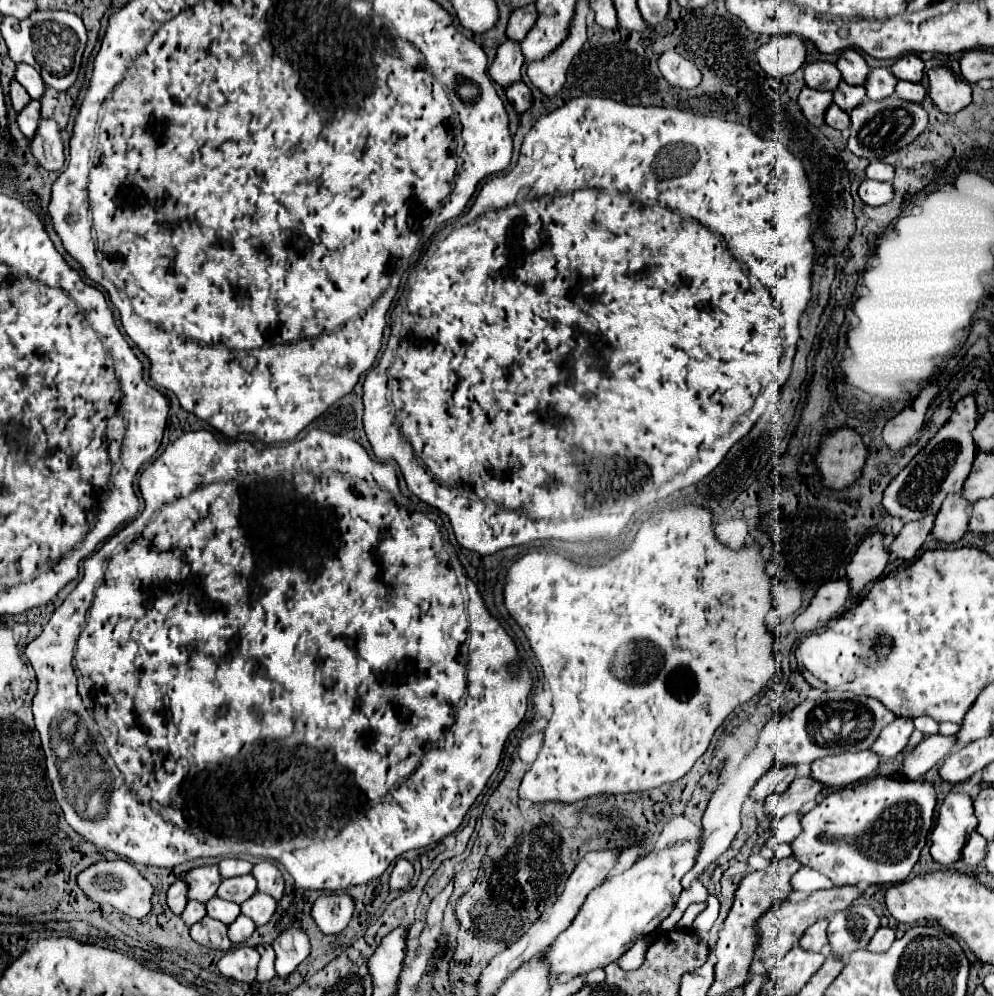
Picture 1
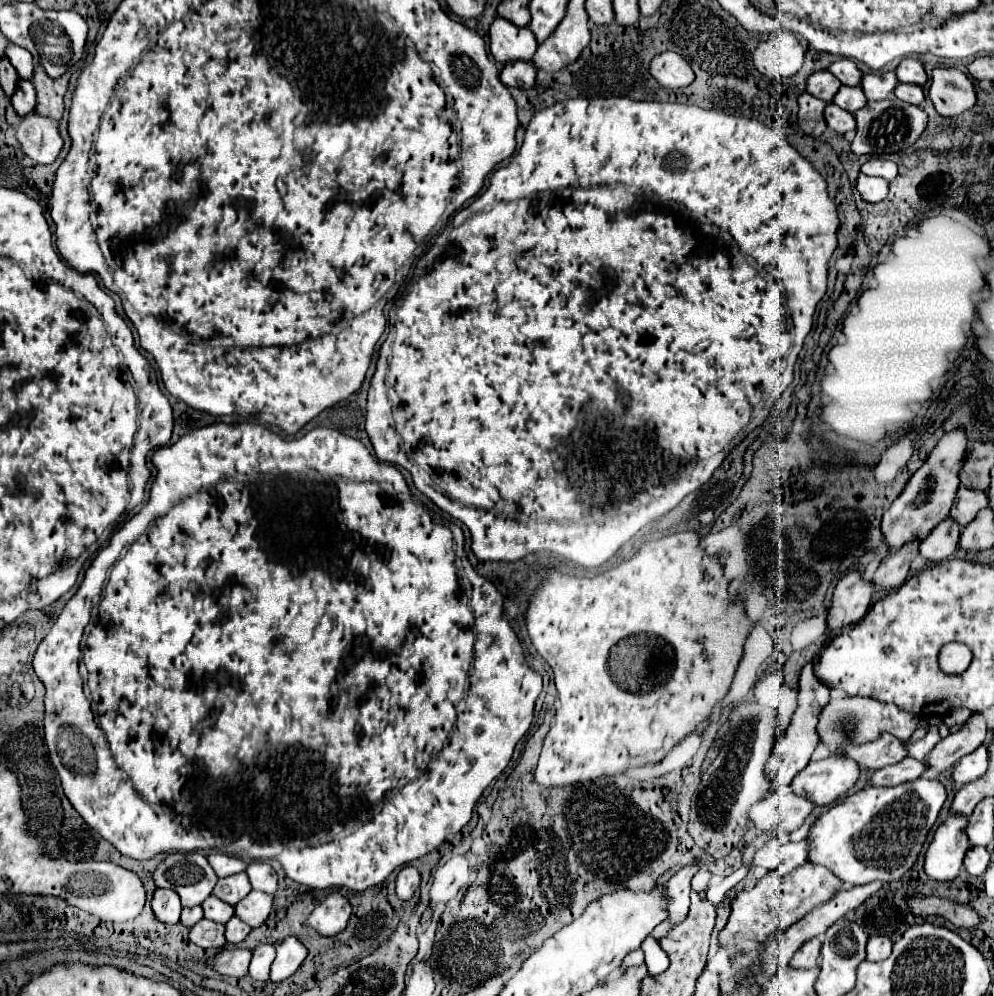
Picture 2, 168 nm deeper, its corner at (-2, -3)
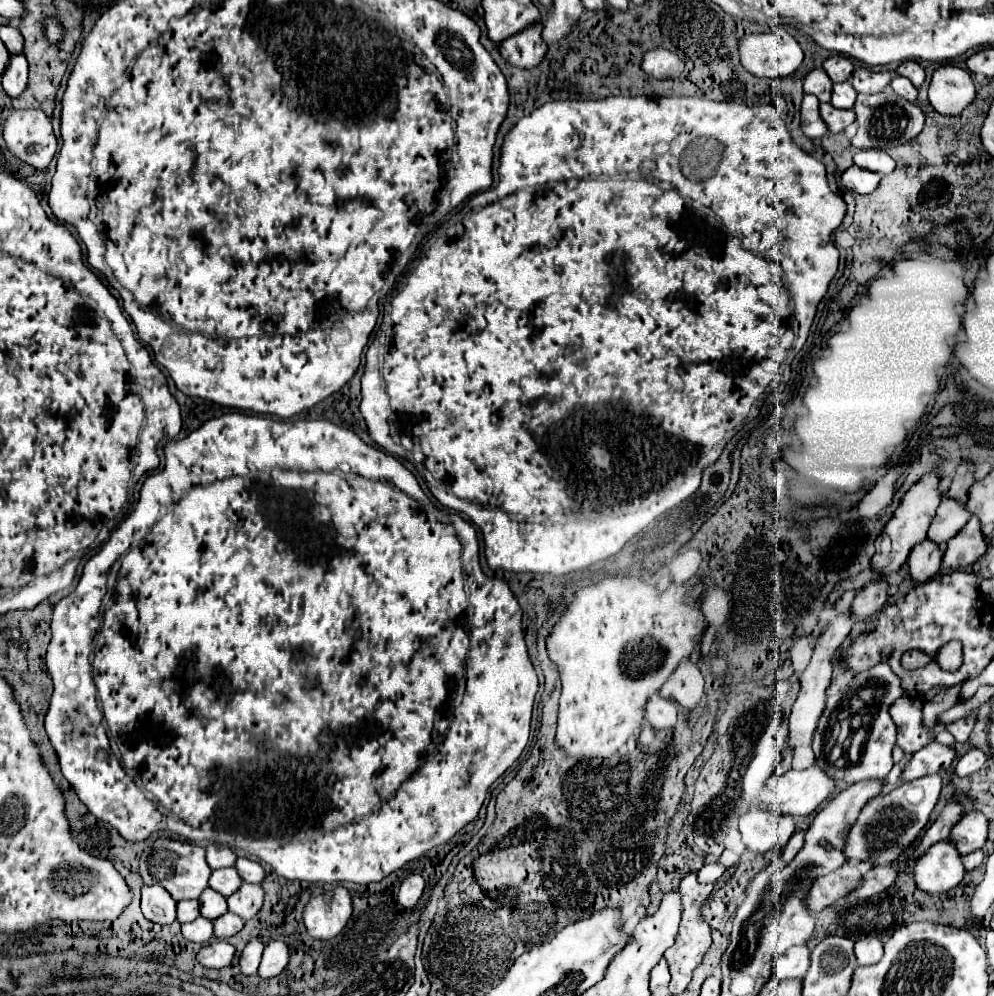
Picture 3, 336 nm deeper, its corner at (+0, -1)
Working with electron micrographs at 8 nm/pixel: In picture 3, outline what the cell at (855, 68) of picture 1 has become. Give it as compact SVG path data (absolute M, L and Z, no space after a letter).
M832 55L832 57L828 57L822 67L830 75L830 79L836 81L836 83L848 81L852 77L852 71L854 71L854 63L848 57L844 57L844 55Z

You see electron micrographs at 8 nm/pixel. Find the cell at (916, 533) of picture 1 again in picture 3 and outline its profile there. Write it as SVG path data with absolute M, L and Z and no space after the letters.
M884 577L870 581L854 599L852 615L856 619L872 619L888 603L888 583Z

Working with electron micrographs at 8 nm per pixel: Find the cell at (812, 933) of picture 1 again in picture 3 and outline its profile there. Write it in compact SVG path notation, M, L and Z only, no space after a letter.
M806 945L790 947L784 955L776 959L774 975L778 979L802 979L810 967L810 949Z

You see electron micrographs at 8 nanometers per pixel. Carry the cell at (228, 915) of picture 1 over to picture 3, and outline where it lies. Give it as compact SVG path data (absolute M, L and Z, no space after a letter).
M206 887L204 889L204 893L200 895L200 913L202 913L202 917L206 917L206 919L218 919L220 915L224 915L228 909L226 909L226 899L220 895L220 893L216 893L214 889L210 889L210 887Z

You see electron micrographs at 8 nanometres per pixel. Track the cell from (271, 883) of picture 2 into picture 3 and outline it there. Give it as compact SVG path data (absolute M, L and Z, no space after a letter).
M238 857L238 859L236 859L236 869L238 869L240 877L242 877L246 883L262 883L264 877L266 877L264 867L262 867L258 861L248 859L248 857Z

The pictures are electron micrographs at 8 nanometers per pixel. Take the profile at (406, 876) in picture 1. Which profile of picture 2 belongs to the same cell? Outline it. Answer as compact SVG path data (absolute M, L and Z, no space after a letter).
M404 867L398 873L398 879L396 879L396 893L398 893L398 897L402 901L408 901L408 899L414 897L418 887L420 887L420 873L414 867Z

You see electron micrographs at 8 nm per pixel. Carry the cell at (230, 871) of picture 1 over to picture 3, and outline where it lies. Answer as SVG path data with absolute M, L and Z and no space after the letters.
M208 845L206 847L206 861L210 869L222 869L222 867L234 867L236 853L226 845Z

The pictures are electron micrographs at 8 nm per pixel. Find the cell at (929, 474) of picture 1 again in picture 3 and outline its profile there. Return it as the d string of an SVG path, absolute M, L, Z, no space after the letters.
M934 469L926 475L920 477L920 481L916 485L910 487L910 491L902 497L898 509L894 511L894 517L886 523L886 527L882 529L882 533L876 537L874 545L876 545L876 553L872 557L872 569L880 575L888 575L892 571L898 571L904 561L908 559L908 553L910 549L920 541L920 539L926 539L926 533L928 533L928 525L932 523L934 515L936 515L936 509L942 501L942 491L938 489L940 485L940 473Z

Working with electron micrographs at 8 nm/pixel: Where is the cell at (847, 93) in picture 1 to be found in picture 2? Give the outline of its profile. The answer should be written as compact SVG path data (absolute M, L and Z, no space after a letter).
M842 85L834 97L834 103L850 113L856 113L866 105L866 97L862 93L862 87L846 87Z

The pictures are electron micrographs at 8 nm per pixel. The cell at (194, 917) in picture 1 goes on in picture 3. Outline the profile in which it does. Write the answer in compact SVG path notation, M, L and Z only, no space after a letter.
M180 901L178 903L178 921L180 923L188 923L194 921L196 917L200 917L200 909L198 909L198 901Z

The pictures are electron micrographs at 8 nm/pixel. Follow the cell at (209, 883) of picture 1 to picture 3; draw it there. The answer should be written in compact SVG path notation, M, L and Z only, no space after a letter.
M160 837L152 845L148 845L140 857L140 875L146 885L162 885L176 901L182 899L198 899L202 891L208 887L212 869L204 859L204 847L188 841L176 841Z

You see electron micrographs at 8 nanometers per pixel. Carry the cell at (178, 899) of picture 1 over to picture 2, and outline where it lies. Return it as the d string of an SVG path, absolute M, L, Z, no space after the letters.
M156 889L152 895L152 913L158 921L174 925L180 921L180 901L172 889Z

